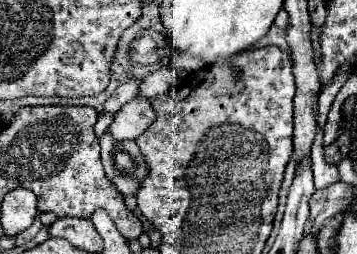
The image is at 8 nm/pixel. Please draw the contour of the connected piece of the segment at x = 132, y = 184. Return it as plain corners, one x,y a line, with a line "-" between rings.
106,131
100,137
100,145
102,145
102,165
106,177
116,185
116,189
122,195
136,193
140,181
148,175
148,167
146,161
142,159
140,149
130,139
126,141
114,139
110,131

